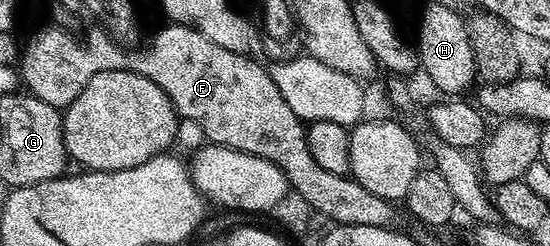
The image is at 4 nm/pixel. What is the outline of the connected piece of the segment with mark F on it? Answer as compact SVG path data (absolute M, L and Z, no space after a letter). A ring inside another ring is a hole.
M51 22L45 23L45 28L38 29L28 41L26 39L23 41L22 51L18 61L18 71L23 87L27 89L31 95L37 96L42 102L50 102L50 106L64 110L78 98L79 92L82 91L83 87L86 86L88 82L90 82L90 78L98 74L99 71L120 70L136 72L138 75L144 75L146 78L150 79L151 82L157 83L158 86L165 91L170 102L173 103L173 108L179 116L179 119L184 122L189 120L190 123L197 124L197 126L204 131L205 137L203 139L205 141L221 144L222 146L233 148L234 150L245 152L246 154L254 154L258 158L266 158L270 162L277 164L277 166L287 174L291 191L304 198L313 213L318 214L318 212L321 212L326 219L332 220L328 222L331 222L333 225L353 224L354 226L391 228L397 223L395 221L396 212L392 209L395 207L393 207L386 198L378 198L378 194L370 194L370 190L366 190L366 186L362 186L359 182L353 180L351 175L339 176L338 174L330 174L330 170L322 170L322 166L318 166L318 162L314 162L314 154L310 154L310 146L308 145L308 133L306 131L305 121L298 119L294 114L294 110L290 110L290 106L286 106L286 98L282 98L281 92L278 91L278 86L274 86L274 78L267 67L263 68L258 61L251 60L253 58L251 55L235 52L234 50L226 50L226 46L218 46L218 42L210 42L210 38L206 38L206 34L202 34L196 28L187 28L181 24L174 24L171 22L165 23L165 25L165 28L158 29L157 32L141 46L141 48L132 48L136 46L129 46L127 43L117 40L111 32L100 26L95 26L96 28L90 29L89 32L85 34L84 40L79 40L79 38L76 37L77 33L75 31L58 28Z

